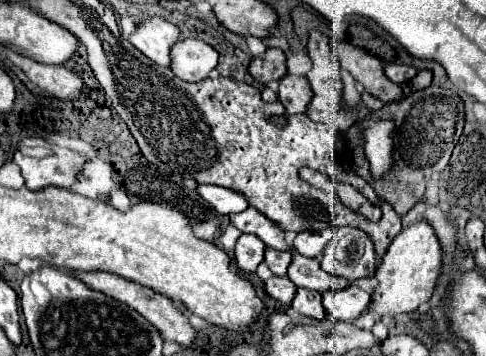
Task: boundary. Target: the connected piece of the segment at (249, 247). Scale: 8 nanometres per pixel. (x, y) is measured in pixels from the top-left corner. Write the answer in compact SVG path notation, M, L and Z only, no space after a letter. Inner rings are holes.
M241 235L235 245L235 261L241 271L253 273L257 265L263 261L265 243L257 235Z

